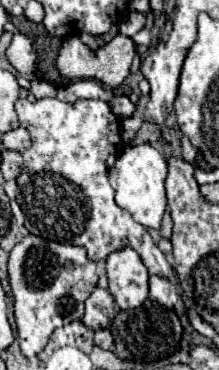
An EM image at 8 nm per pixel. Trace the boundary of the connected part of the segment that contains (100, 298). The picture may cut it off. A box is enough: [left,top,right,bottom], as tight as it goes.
[83,288,117,330]

